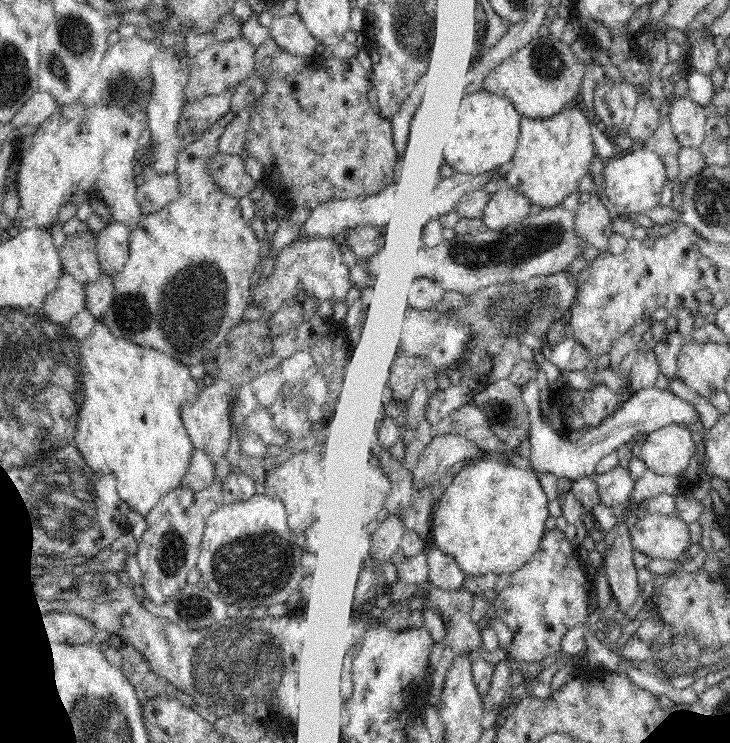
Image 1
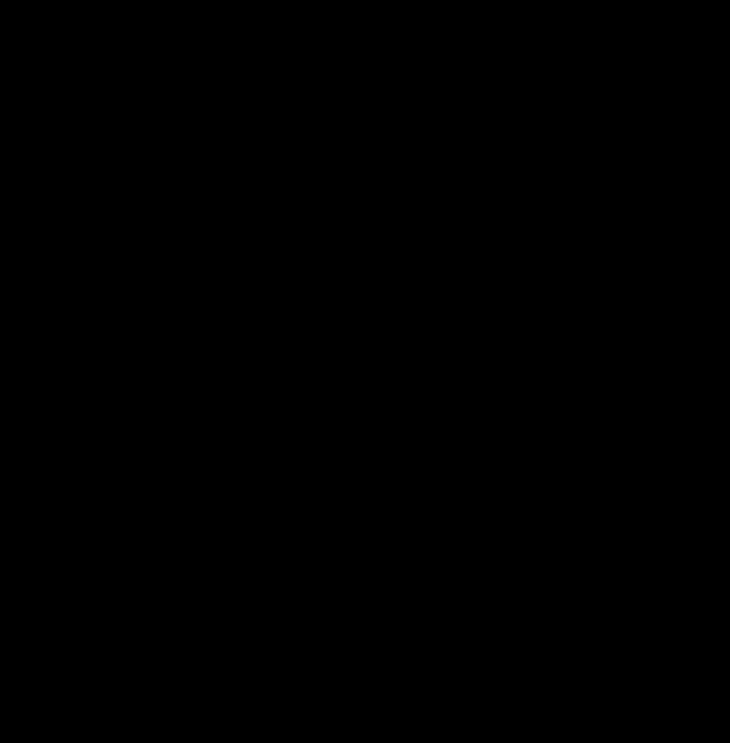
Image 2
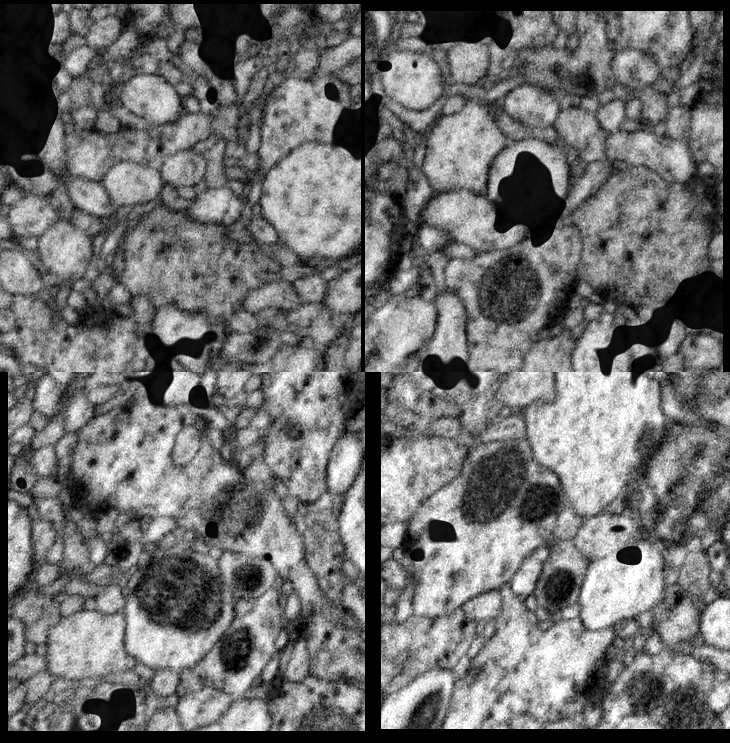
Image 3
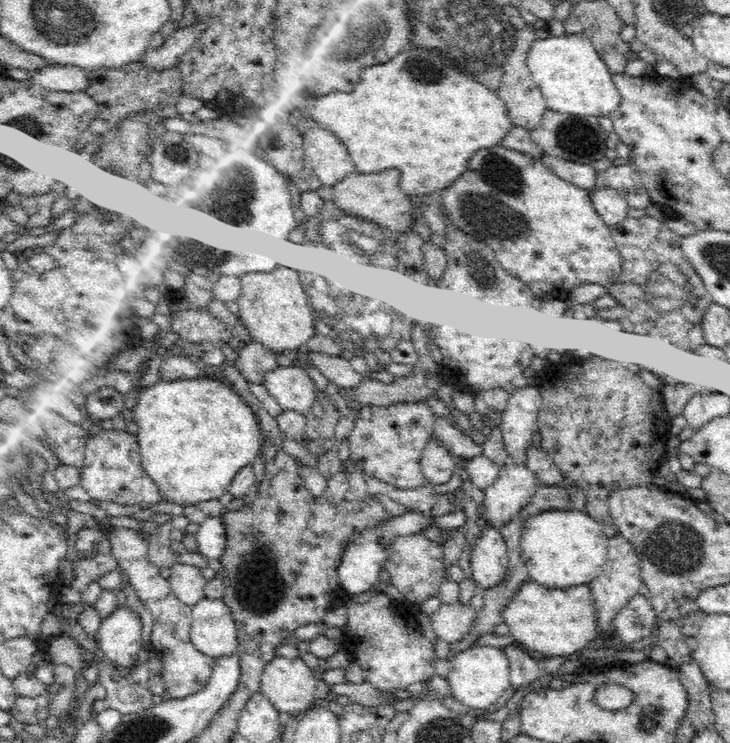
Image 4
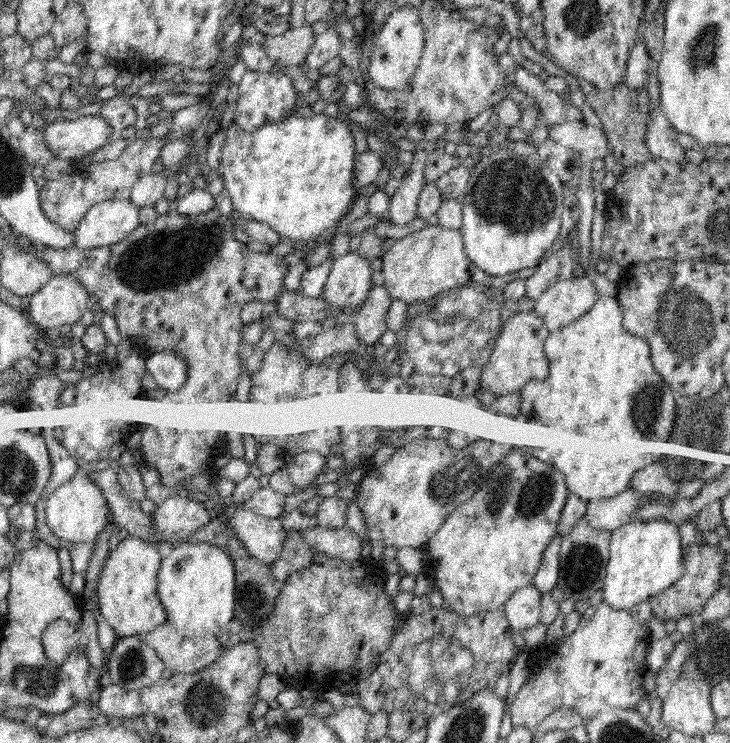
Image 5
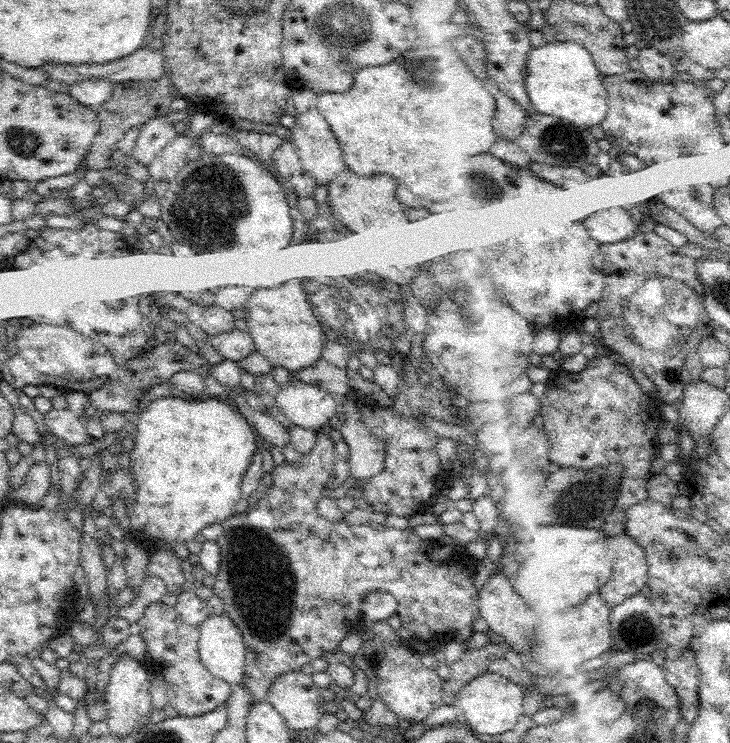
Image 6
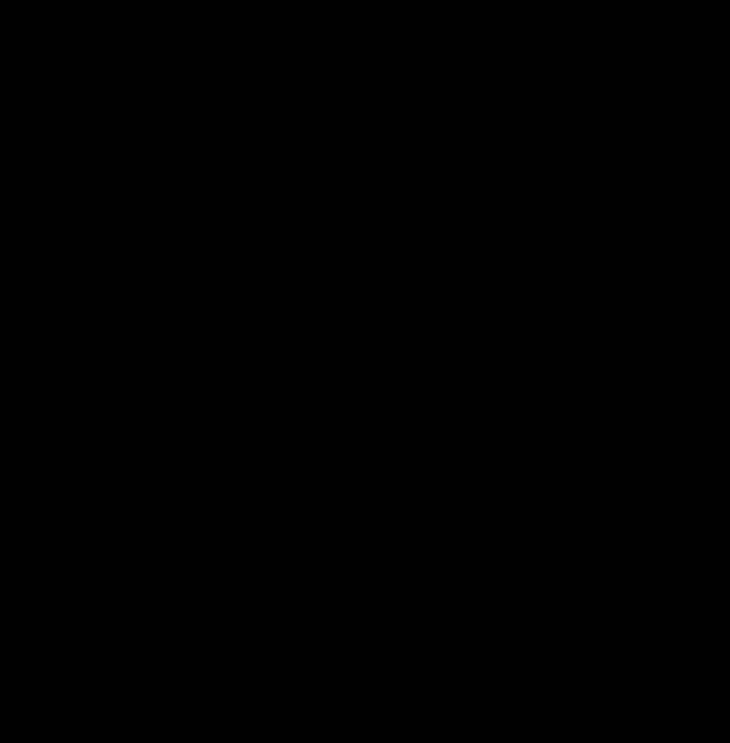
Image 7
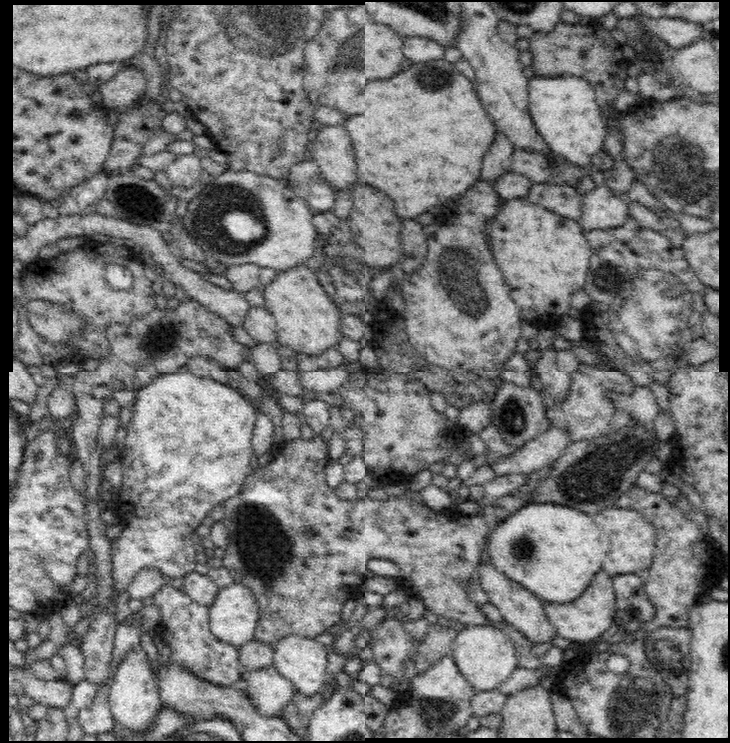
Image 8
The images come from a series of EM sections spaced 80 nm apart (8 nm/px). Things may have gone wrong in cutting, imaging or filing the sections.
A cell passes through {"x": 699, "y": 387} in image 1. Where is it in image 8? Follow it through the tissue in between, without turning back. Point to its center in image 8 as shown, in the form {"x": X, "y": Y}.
{"x": 302, "y": 660}

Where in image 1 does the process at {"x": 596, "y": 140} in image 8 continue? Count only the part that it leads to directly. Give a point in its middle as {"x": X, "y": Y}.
{"x": 18, "y": 272}

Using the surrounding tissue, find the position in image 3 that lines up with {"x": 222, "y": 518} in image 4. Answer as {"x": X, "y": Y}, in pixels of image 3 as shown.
{"x": 238, "y": 210}

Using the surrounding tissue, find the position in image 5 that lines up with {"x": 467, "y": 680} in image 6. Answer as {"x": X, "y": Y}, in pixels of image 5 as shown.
{"x": 101, "y": 486}

